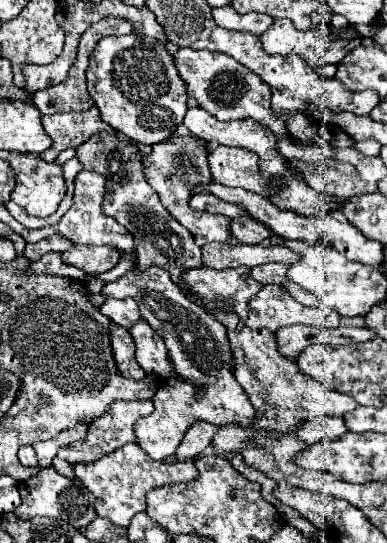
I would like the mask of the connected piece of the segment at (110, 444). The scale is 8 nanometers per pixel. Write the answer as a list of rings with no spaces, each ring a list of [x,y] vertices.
[[[112,401],[112,405],[108,407],[108,411],[94,419],[88,427],[88,435],[82,439],[82,441],[76,441],[68,447],[62,447],[58,451],[58,457],[62,457],[64,461],[68,463],[80,463],[80,461],[98,461],[102,459],[104,455],[116,451],[118,447],[126,445],[126,443],[134,443],[136,441],[136,435],[134,435],[134,421],[138,417],[144,417],[144,415],[150,415],[154,411],[154,405],[152,401]]]

